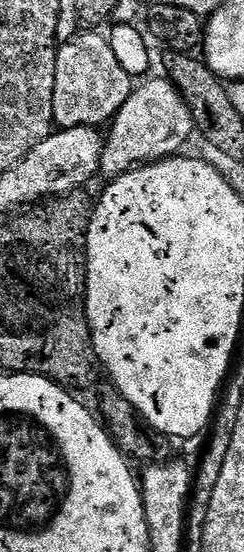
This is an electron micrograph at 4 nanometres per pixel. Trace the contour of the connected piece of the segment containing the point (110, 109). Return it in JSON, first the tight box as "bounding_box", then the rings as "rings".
{"bounding_box":[54,31,135,129],"rings":[[[86,31],[75,41],[70,41],[58,50],[56,65],[56,91],[54,92],[54,124],[58,129],[75,129],[92,125],[105,126],[113,122],[118,112],[128,103],[134,92],[135,82],[116,59],[116,51],[109,40],[98,31]]]}

